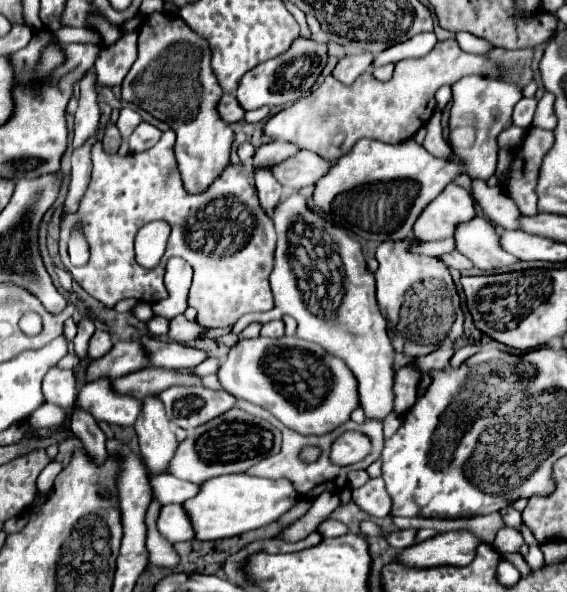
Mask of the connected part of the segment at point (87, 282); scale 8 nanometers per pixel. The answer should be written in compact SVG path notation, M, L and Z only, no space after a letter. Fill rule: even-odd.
M173 130L163 132L161 140L147 152L139 154L107 154L97 140L95 146L91 148L91 158L93 158L93 176L89 182L89 188L81 200L79 210L73 216L67 216L65 222L61 222L63 228L69 226L69 232L75 228L81 230L89 244L91 258L85 266L71 266L69 254L67 254L67 242L69 234L61 236L59 242L59 252L61 252L61 262L69 272L73 272L73 280L89 292L93 298L103 302L105 306L113 308L119 300L123 298L135 298L139 302L155 304L157 300L167 298L167 290L163 286L163 274L165 274L165 262L171 256L181 256L187 260L193 268L193 284L189 288L187 304L197 310L197 322L201 326L209 328L225 328L235 324L243 314L249 312L267 312L273 308L273 292L269 286L269 274L273 270L273 256L275 256L275 246L277 246L277 234L273 228L273 220L259 208L257 192L255 192L255 180L253 180L253 168L251 164L229 164L229 168L211 184L211 188L203 194L187 194L181 182L180 173L177 172L177 160L173 158L173 146L175 146L175 134ZM153 220L167 220L171 224L171 236L167 242L167 250L159 262L157 268L145 270L135 262L135 252L133 252L133 238L143 224L153 222ZM235 240L247 240L241 248L235 246Z

